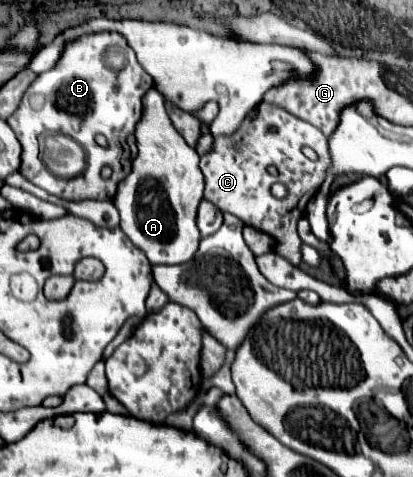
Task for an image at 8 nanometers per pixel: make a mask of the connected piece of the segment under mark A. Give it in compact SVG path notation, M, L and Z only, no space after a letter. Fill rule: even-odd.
M150 88L142 106L142 120L136 126L138 154L114 198L120 210L120 228L134 246L144 250L152 264L186 264L194 258L202 240L196 226L196 212L204 190L204 176L198 166L200 156L172 126L162 94Z

